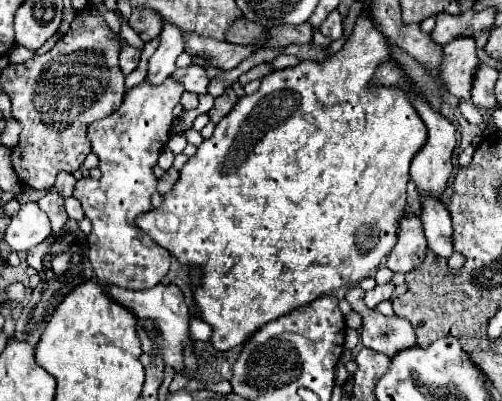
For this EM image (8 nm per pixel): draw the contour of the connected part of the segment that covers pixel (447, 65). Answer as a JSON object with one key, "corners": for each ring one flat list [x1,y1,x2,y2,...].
{"corners":[[460,37,444,45,444,65,440,73,446,81,448,91,458,99,470,99,472,75,476,75,476,65,480,65,480,59,472,37]]}

